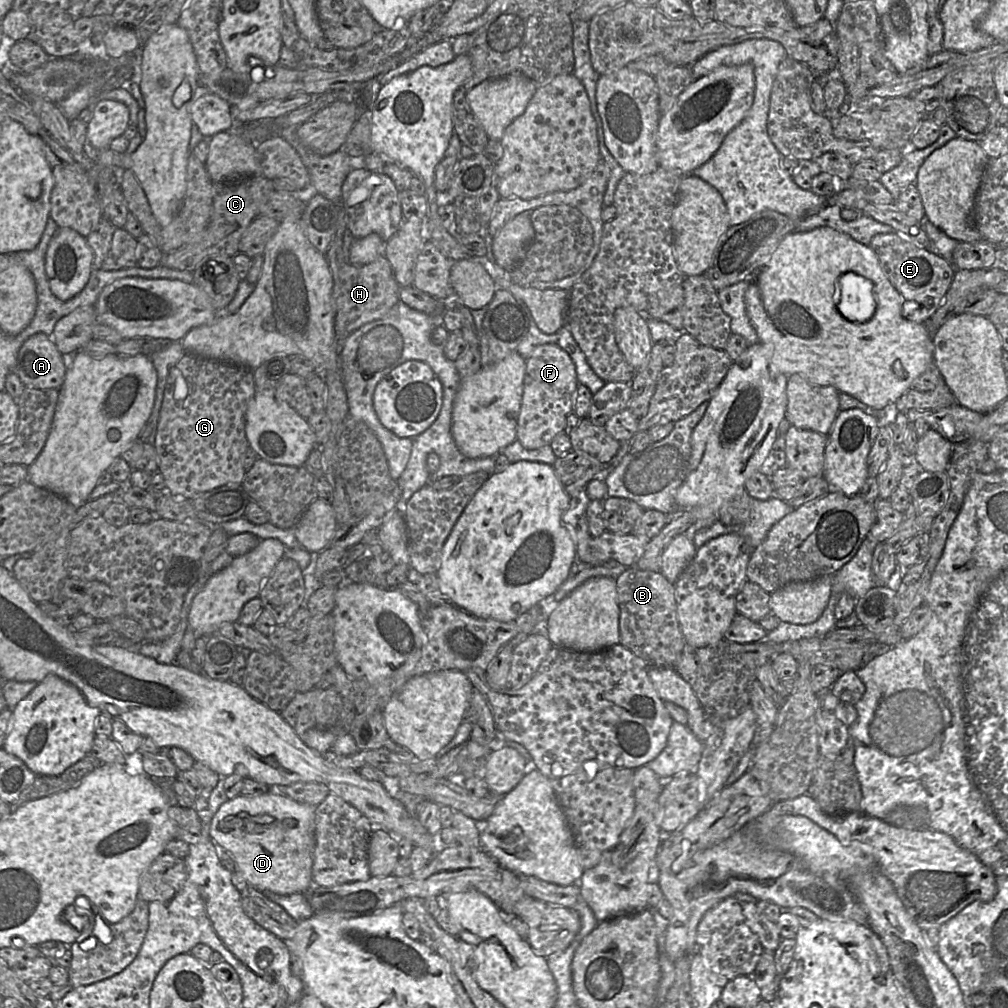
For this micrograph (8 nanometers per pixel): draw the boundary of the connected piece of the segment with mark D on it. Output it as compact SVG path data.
M281 792L227 800L213 816L209 835L234 858L239 875L259 891L280 895L304 893L312 884L316 806L292 800Z

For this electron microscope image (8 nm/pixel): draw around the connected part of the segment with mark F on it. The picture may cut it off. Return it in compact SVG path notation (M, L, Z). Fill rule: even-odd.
M553 343L538 345L526 360L523 395L517 420L517 439L529 450L550 445L553 438L562 432L567 416L573 411L573 402L578 386L576 368L569 354Z

